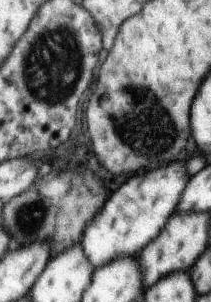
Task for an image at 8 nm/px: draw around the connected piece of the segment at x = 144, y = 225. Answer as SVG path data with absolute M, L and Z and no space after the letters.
M171 163L169 167L133 175L121 185L121 189L113 192L104 209L87 227L81 242L85 256L92 261L95 269L99 270L120 258L139 258L147 245L159 238L161 227L173 213L175 203L186 185L183 165Z

